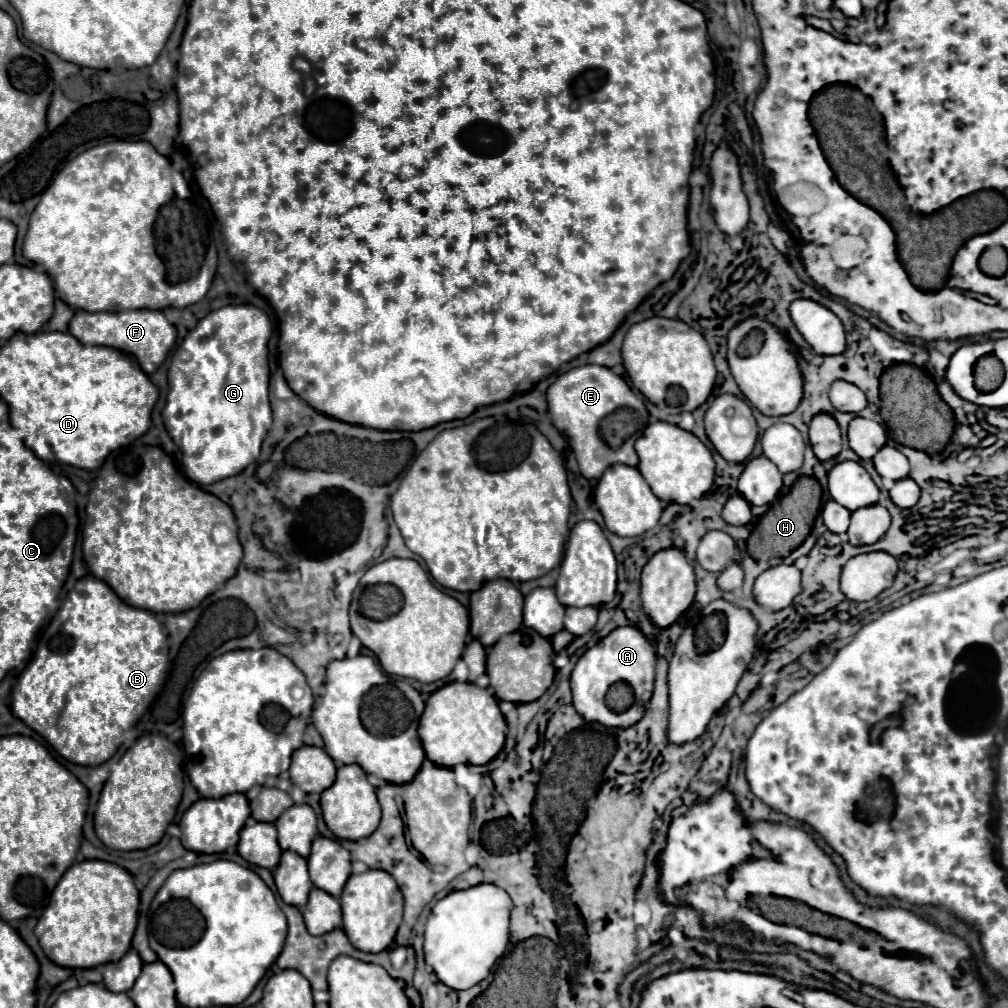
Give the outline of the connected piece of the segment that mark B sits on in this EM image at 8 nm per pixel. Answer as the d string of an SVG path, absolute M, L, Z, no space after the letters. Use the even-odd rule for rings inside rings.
M86 575L74 585L74 589L68 593L68 599L60 607L60 611L54 615L50 625L44 629L44 633L38 641L38 649L36 649L30 665L24 669L24 673L20 675L20 679L18 679L18 683L12 691L12 713L16 717L20 717L30 729L40 733L64 759L68 759L72 763L78 763L78 765L100 765L100 763L108 761L116 753L116 749L120 747L120 743L124 741L122 739L124 729L130 729L142 717L142 713L148 709L148 705L154 701L154 697L158 695L158 691L164 685L166 669L168 669L168 641L166 641L166 633L164 633L162 625L158 623L158 619L154 617L154 613L148 613L144 609L136 609L136 607L126 605L112 591L112 587L108 587L104 581L100 581L92 575Z

